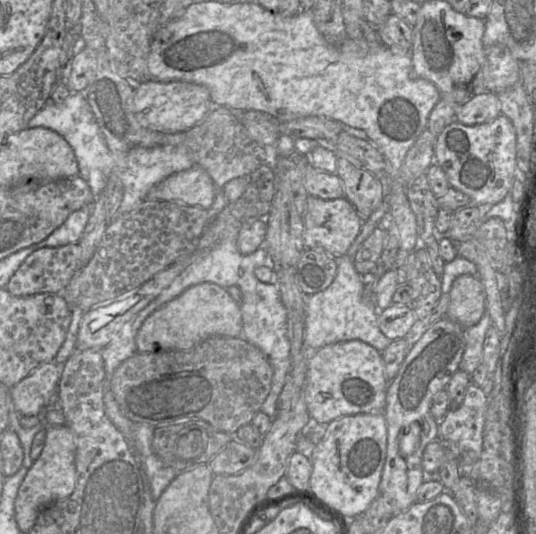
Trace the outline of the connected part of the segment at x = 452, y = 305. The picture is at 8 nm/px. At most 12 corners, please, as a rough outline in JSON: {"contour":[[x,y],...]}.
{"contour":[[478,276],[457,277],[446,317],[465,329],[486,310]]}

